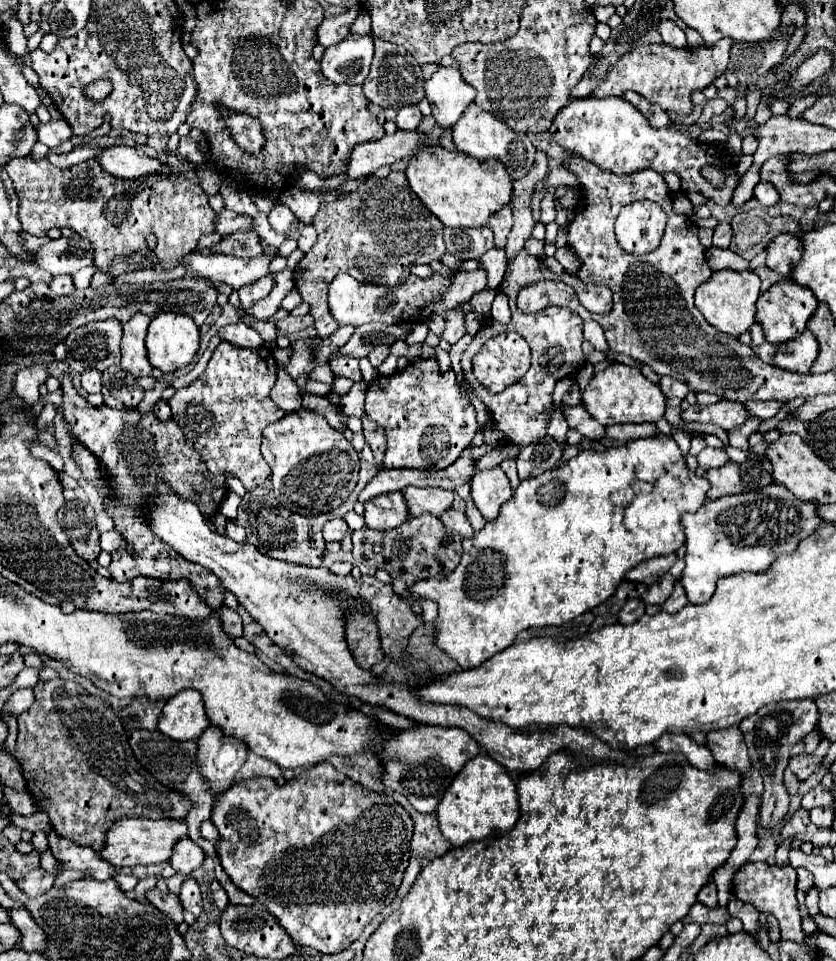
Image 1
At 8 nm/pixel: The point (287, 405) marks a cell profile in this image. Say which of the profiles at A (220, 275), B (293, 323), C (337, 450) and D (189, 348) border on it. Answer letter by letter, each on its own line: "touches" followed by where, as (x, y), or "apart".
A: apart
B: apart
C: touches (293, 411)
D: apart

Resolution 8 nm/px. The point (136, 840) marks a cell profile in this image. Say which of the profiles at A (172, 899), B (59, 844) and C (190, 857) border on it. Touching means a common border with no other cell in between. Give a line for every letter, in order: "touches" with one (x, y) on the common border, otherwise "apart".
A: apart
B: touches (108, 861)
C: touches (174, 847)

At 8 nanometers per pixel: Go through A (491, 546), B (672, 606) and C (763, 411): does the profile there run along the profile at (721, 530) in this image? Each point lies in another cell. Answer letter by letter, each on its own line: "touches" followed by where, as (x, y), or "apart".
A: touches (689, 513)
B: touches (684, 590)
C: apart

